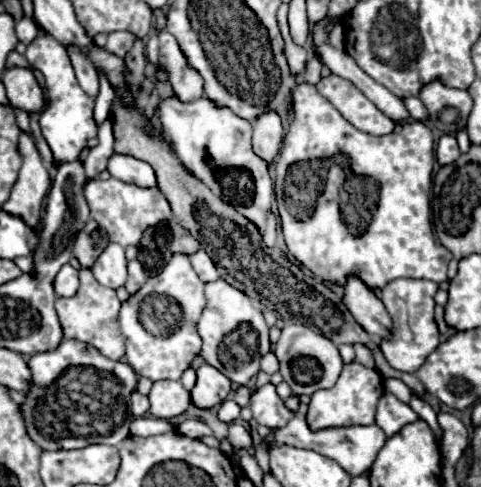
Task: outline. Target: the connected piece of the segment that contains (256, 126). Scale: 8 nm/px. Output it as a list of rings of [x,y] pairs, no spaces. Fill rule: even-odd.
[[[267,111],[253,123],[253,151],[265,161],[273,161],[281,149],[283,125],[277,111]]]

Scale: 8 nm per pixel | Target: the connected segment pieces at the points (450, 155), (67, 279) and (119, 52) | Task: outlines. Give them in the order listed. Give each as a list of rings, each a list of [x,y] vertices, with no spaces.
[[[443,135],[437,143],[437,161],[439,165],[449,165],[461,155],[457,139],[453,135]]]
[[[63,265],[55,277],[55,293],[57,297],[73,297],[79,289],[79,271],[71,265]]]
[[[115,31],[115,33],[109,33],[105,49],[111,51],[113,55],[117,55],[117,57],[125,57],[127,51],[131,49],[133,41],[135,41],[135,37],[131,33],[127,33],[127,31]]]

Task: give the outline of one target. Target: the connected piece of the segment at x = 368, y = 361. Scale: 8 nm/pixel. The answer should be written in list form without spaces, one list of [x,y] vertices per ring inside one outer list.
[[[355,345],[355,361],[357,363],[361,363],[361,365],[365,365],[365,367],[375,367],[375,363],[373,363],[373,355],[371,355],[371,351],[367,349],[367,347],[363,347],[363,345]]]

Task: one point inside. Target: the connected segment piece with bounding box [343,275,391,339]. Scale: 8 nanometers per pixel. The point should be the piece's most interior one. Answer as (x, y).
(366, 308)

